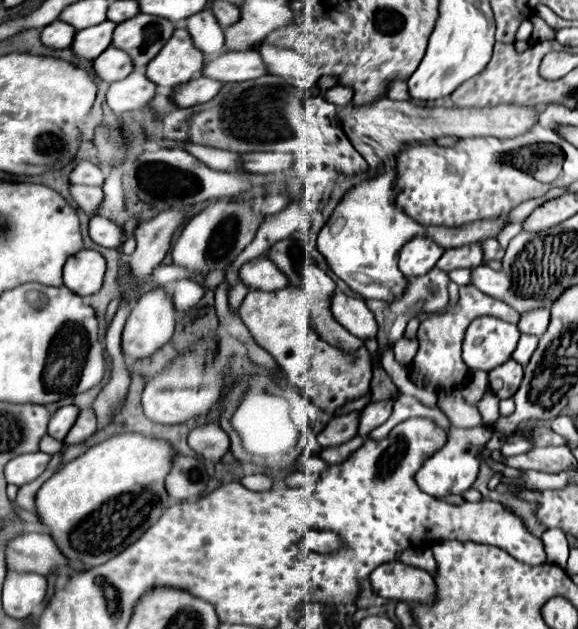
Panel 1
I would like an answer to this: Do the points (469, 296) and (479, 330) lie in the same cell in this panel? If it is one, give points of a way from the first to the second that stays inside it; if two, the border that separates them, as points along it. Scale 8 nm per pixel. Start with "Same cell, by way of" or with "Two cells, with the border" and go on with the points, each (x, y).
Two cells, with the border (471, 372), (471, 369), (464, 363), (461, 352), (466, 331), (472, 324), (472, 321), (483, 316), (492, 316), (506, 323), (517, 325)

